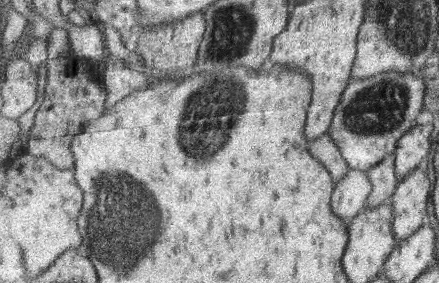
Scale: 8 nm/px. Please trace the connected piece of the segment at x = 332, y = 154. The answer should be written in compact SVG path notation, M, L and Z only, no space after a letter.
M329 132L311 142L311 154L315 154L315 158L319 158L329 168L336 184L345 179L351 169Z

